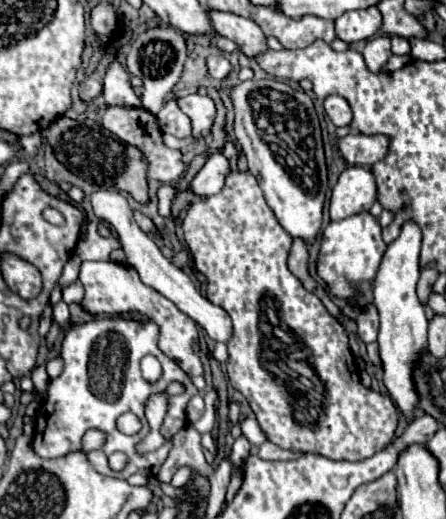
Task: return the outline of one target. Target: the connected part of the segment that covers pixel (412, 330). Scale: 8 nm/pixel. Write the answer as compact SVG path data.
M406 220L400 228L400 236L392 240L382 256L374 278L374 304L380 314L380 358L384 362L384 384L404 416L412 416L416 410L416 390L412 390L412 362L426 350L428 320L424 306L416 294L420 276L420 242L422 230L414 220Z

